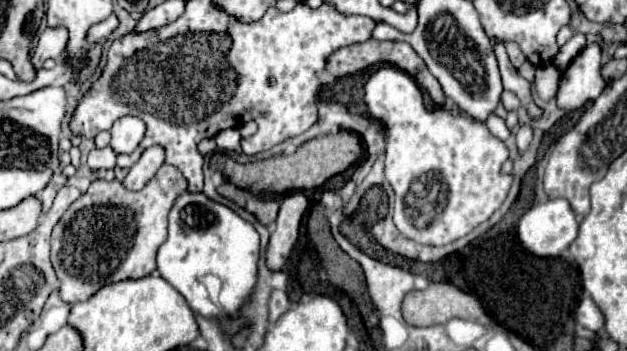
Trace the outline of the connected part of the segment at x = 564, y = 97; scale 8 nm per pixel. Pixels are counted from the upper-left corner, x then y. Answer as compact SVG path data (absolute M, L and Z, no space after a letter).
M597 43L587 45L563 73L556 95L557 105L565 111L579 109L597 99L605 86L606 82L601 77L601 47Z

